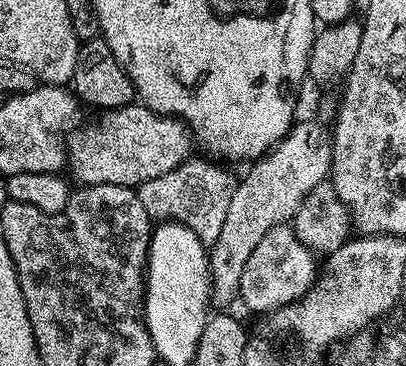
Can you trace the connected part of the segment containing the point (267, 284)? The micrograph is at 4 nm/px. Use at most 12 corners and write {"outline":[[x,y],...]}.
{"outline":[[277,226],[252,248],[238,298],[266,314],[310,291],[316,255]]}

